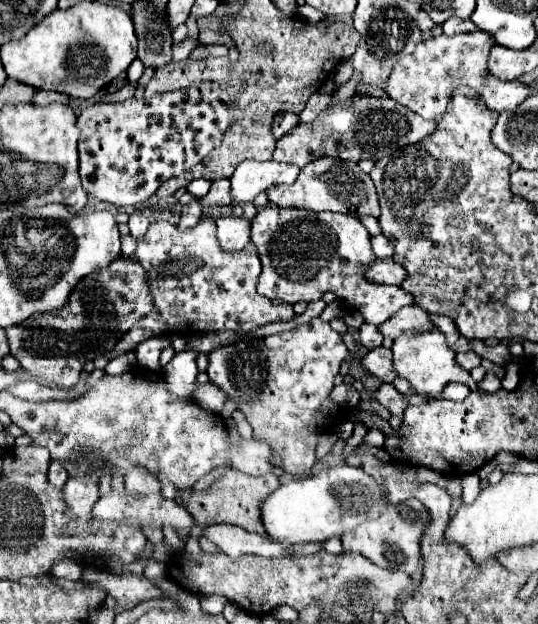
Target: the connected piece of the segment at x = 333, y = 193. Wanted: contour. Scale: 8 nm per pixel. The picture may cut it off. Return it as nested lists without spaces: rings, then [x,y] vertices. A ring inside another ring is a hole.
[[[321,157],[319,161],[311,161],[301,169],[293,185],[273,185],[267,189],[267,197],[277,207],[301,207],[315,213],[337,211],[353,217],[379,217],[379,199],[371,177],[363,173],[357,163],[337,161],[337,157]]]

